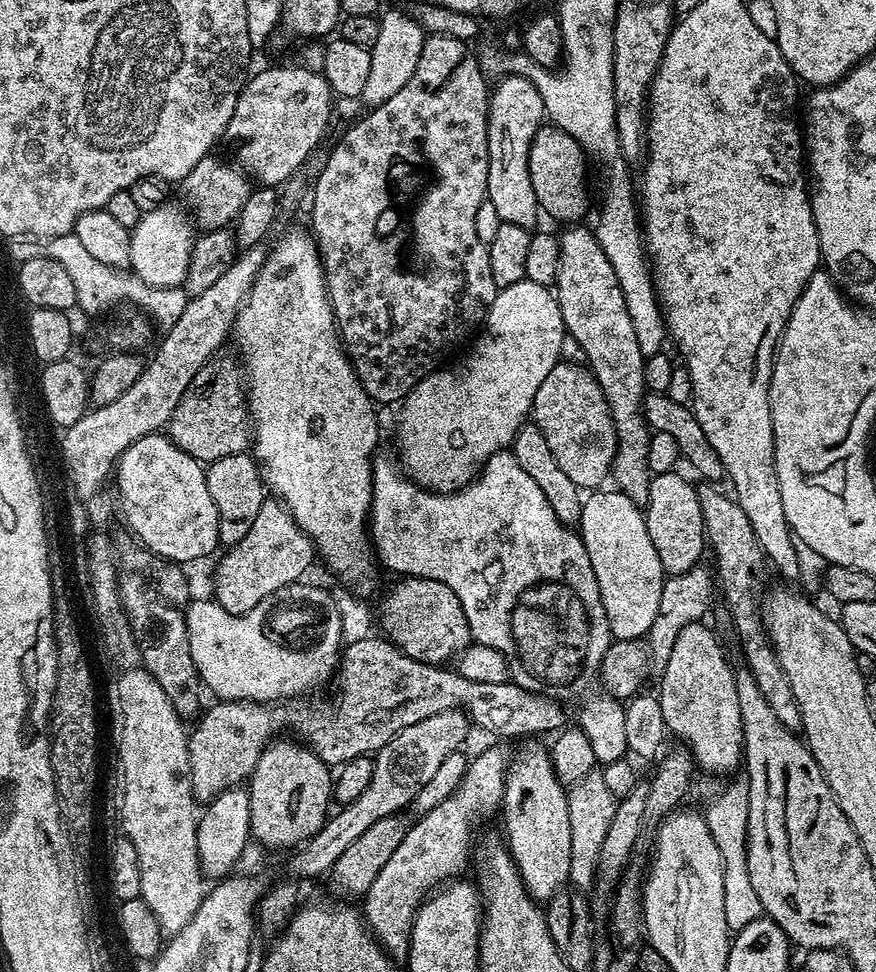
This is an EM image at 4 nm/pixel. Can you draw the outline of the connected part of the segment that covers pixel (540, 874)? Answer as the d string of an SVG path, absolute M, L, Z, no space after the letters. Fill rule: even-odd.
M526 742L511 759L508 773L504 779L504 832L508 835L506 847L516 864L518 874L526 886L526 890L537 902L547 902L555 892L561 891L569 883L570 874L570 819L567 809L567 791L565 785L554 774L552 758L547 747Z

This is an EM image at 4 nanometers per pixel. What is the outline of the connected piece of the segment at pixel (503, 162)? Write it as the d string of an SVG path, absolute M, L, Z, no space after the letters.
M519 74L508 76L500 85L491 89L488 97L488 194L487 200L494 202L501 224L513 224L529 230L537 227L536 219L541 219L540 203L534 194L534 185L530 183L530 146L534 134L545 127L546 117L542 106L542 94L538 94L534 82L522 78Z

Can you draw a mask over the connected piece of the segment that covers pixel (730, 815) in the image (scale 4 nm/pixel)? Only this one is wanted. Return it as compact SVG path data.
M737 771L732 781L706 808L704 817L710 826L714 842L717 843L724 860L725 888L727 890L726 916L729 931L735 932L758 920L763 915L763 908L758 894L751 885L748 866L748 824L750 780L748 772Z

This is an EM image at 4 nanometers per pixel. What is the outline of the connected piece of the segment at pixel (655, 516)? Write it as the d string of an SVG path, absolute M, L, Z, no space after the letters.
M673 470L666 474L655 474L648 487L648 503L644 512L646 530L650 530L650 542L654 542L654 550L658 550L658 559L662 562L668 576L677 576L686 570L697 567L701 563L700 555L706 552L706 533L702 506L696 493L697 485L691 484L684 476L679 476L679 471Z

